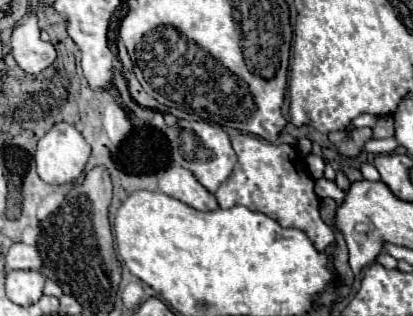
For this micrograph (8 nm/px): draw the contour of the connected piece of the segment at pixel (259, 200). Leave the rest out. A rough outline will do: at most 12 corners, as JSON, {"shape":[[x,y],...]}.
{"shape":[[240,133],[232,175],[214,193],[336,245],[290,145]]}

